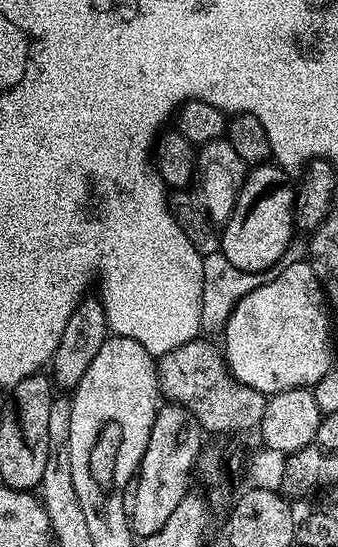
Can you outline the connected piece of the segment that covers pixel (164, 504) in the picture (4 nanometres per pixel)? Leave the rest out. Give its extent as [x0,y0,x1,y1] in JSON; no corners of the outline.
[137,402,205,526]

